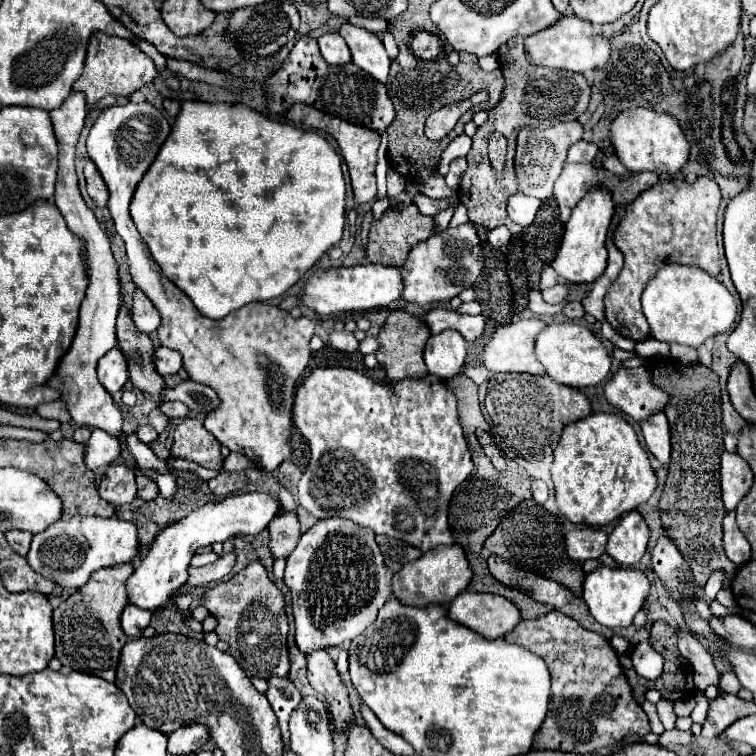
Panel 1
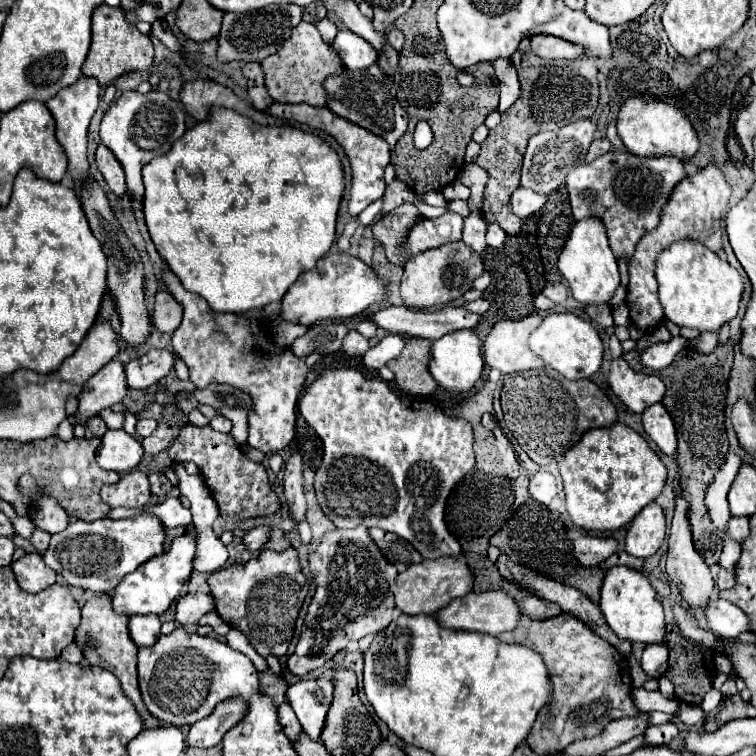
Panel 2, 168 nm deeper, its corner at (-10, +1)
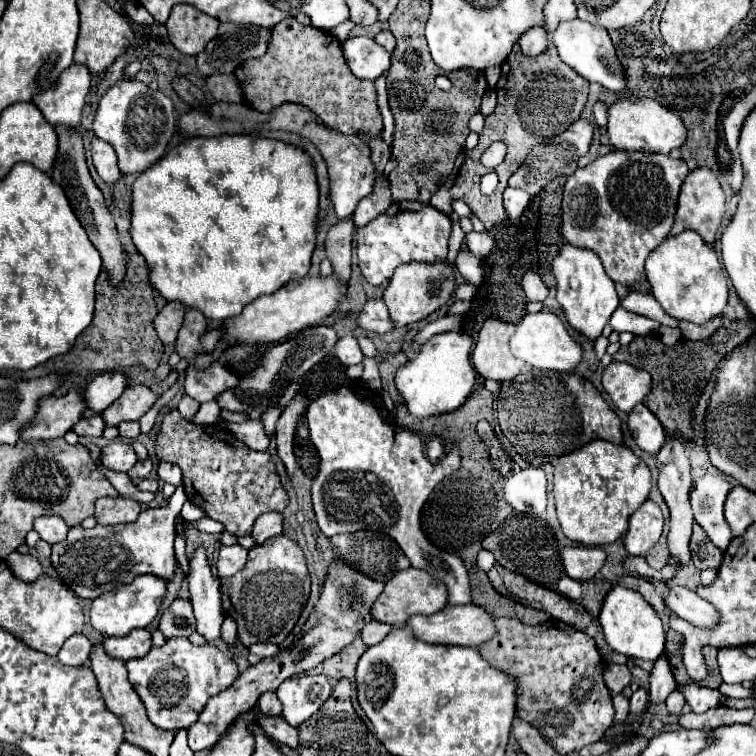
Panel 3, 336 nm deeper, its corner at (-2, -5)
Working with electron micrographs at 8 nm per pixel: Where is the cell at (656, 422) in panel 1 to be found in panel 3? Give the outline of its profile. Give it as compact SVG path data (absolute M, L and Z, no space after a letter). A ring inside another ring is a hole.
M638 404L628 414L628 430L638 448L652 456L656 456L666 442L666 434L660 420L644 404Z

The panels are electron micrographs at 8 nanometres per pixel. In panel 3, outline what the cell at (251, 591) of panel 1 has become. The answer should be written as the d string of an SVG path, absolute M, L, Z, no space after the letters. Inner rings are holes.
M288 536L270 538L248 552L246 566L228 578L220 578L222 610L238 624L238 640L248 648L256 642L282 644L294 628L310 594L306 558L298 544Z

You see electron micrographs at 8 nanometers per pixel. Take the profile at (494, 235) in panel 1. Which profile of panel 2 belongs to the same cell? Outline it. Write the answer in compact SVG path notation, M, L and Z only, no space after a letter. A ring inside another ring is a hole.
M488 224L488 232L486 232L488 246L500 248L504 244L504 240L506 240L506 232L500 226L496 226L496 224Z

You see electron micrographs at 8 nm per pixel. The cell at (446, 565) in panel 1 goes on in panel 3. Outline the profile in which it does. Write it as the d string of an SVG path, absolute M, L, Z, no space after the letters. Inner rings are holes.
M408 568L402 572L396 572L392 580L386 582L384 592L378 596L378 600L372 606L372 614L378 622L390 624L390 626L404 626L410 616L414 614L434 614L440 612L448 604L448 588L432 578L428 572L418 568Z

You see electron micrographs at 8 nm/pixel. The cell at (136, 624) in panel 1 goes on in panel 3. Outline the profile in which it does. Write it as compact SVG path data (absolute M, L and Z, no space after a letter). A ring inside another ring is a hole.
M146 628L132 630L124 638L106 638L104 640L104 650L120 660L130 660L130 658L140 658L152 648L152 634Z

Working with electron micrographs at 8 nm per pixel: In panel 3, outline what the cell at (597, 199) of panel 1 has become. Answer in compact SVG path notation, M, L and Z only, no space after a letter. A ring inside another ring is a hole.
M566 242L560 248L560 254L552 260L552 272L556 276L556 300L560 302L566 320L586 338L596 340L602 328L608 324L612 312L620 304L620 298L614 290L614 282L608 278L608 274L604 274L598 254L592 250L576 248Z

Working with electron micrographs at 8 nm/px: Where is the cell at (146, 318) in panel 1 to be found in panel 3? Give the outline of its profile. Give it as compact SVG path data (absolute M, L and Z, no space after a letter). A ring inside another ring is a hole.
M166 302L164 308L156 314L154 328L156 328L162 344L174 344L176 334L184 320L184 310L186 310L186 306L180 302Z

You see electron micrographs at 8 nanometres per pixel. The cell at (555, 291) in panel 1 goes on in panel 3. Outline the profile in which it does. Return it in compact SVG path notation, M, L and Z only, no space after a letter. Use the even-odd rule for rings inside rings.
M528 272L522 276L522 288L524 288L524 294L530 302L544 302L548 296L548 288L540 280L540 276L534 272Z

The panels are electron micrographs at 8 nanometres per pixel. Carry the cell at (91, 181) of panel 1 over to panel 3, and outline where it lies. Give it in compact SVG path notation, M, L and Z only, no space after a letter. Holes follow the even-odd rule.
M94 138L92 142L92 162L100 174L100 178L108 184L114 184L120 178L120 170L118 170L118 162L116 162L116 154L114 148L108 142L102 142L98 138Z

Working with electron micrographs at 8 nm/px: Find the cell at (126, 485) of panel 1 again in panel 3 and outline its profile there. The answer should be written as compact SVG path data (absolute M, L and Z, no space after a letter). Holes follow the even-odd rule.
M128 496L100 498L100 500L96 500L94 518L98 520L98 524L104 524L104 526L126 524L126 522L134 522L138 518L140 510L142 510L140 502L136 502Z

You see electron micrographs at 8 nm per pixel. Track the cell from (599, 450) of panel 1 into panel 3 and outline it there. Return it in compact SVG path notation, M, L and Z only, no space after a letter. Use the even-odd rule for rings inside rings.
M592 440L580 450L558 458L554 468L554 498L556 498L556 512L562 524L562 532L584 546L602 546L612 544L628 530L630 516L648 500L652 488L650 468L624 444L612 444L606 440Z

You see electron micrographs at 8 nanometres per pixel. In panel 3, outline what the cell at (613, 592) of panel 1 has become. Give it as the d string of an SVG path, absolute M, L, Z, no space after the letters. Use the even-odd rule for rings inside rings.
M616 584L604 598L598 622L602 624L606 642L614 652L626 654L628 658L642 658L652 662L664 654L666 634L662 622L654 612L654 608L640 594L636 594L636 590Z

